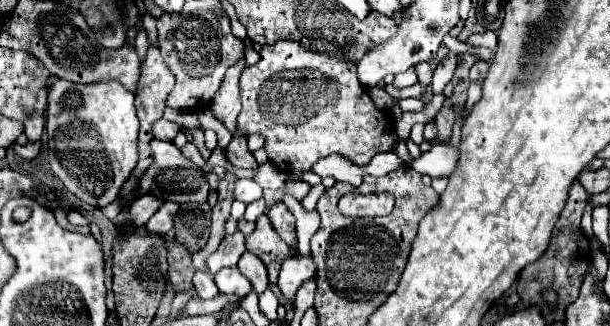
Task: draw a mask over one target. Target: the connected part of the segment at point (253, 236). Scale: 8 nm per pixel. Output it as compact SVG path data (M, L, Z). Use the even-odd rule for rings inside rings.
M263 214L255 222L255 230L247 236L245 242L247 250L253 252L263 260L269 272L269 282L277 284L277 276L281 270L281 264L285 258L291 256L291 248L279 238L279 234L273 230L269 218Z

